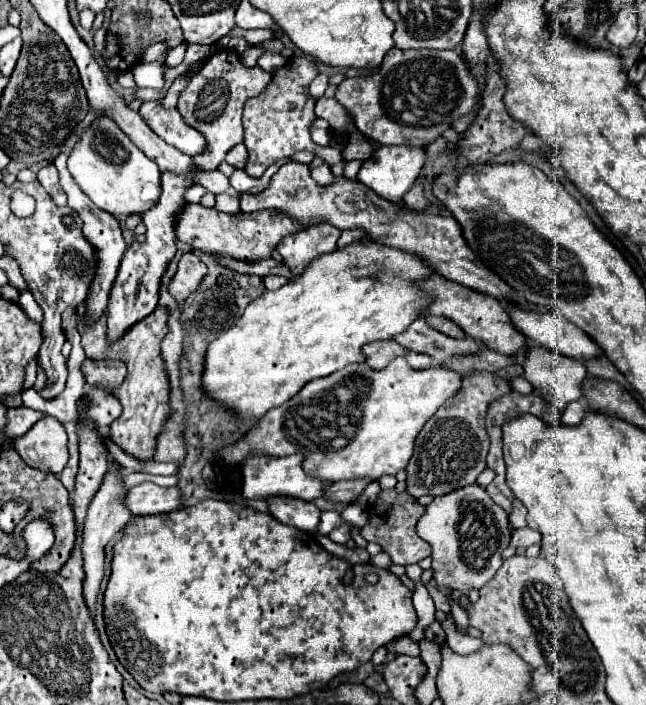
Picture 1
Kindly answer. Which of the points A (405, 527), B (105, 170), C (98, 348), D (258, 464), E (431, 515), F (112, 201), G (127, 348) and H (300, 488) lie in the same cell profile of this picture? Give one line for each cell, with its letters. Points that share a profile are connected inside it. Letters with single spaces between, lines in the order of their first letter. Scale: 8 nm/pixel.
A
B F
C G
D H
E

